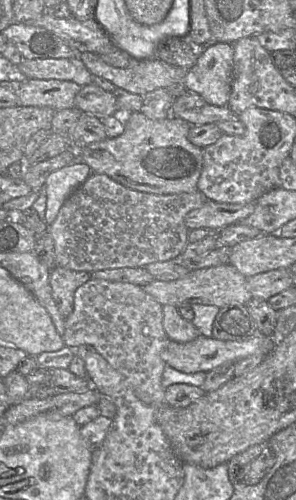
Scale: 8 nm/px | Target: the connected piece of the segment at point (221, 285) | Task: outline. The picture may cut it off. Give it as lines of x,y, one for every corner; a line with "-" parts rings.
228,263
191,271
174,281
153,280
142,288
161,305
173,305
177,308
192,304
214,305
218,308
230,304
246,305
252,299
248,290
248,278

